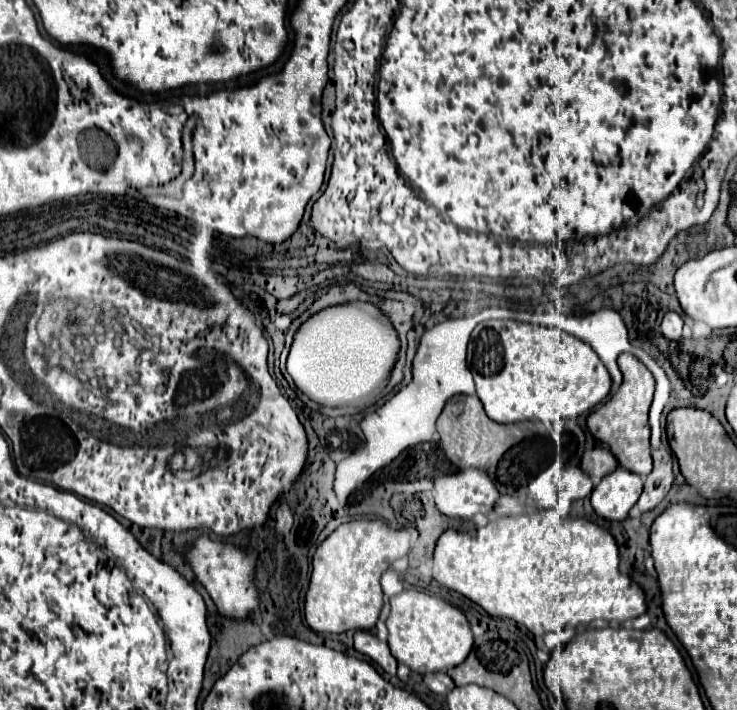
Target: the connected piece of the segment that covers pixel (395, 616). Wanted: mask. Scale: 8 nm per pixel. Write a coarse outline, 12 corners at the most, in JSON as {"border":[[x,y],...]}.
{"border":[[405,589],[391,597],[389,649],[413,673],[467,659],[459,609]]}

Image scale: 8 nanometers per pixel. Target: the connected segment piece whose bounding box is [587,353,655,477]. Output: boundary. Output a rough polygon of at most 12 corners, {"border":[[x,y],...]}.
{"border":[[619,355],[619,391],[587,417],[619,465],[651,473],[649,421],[655,379]]}

